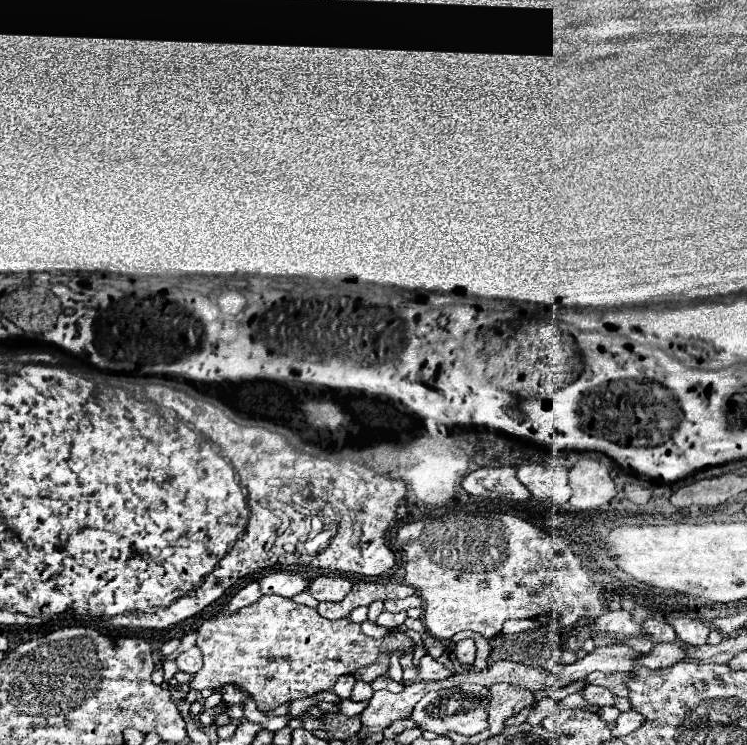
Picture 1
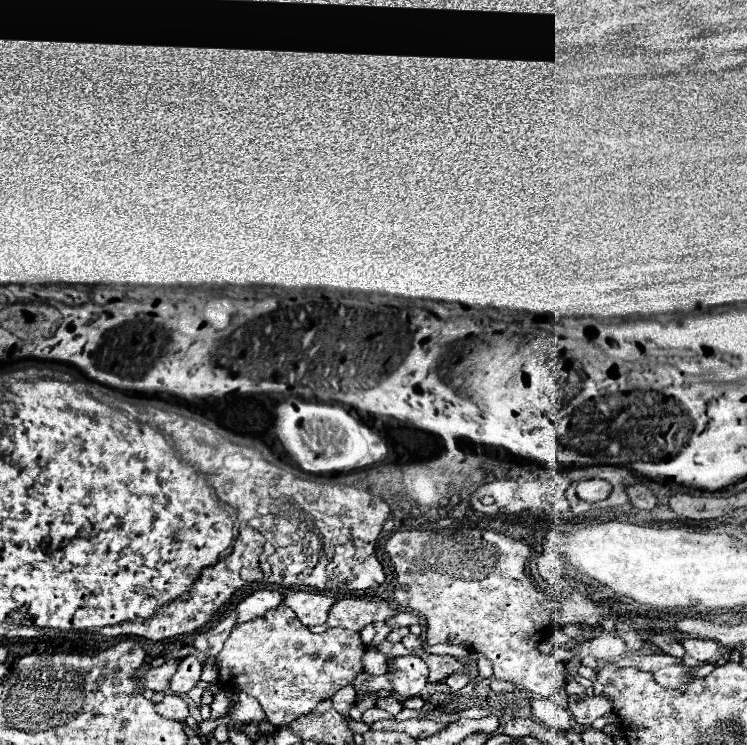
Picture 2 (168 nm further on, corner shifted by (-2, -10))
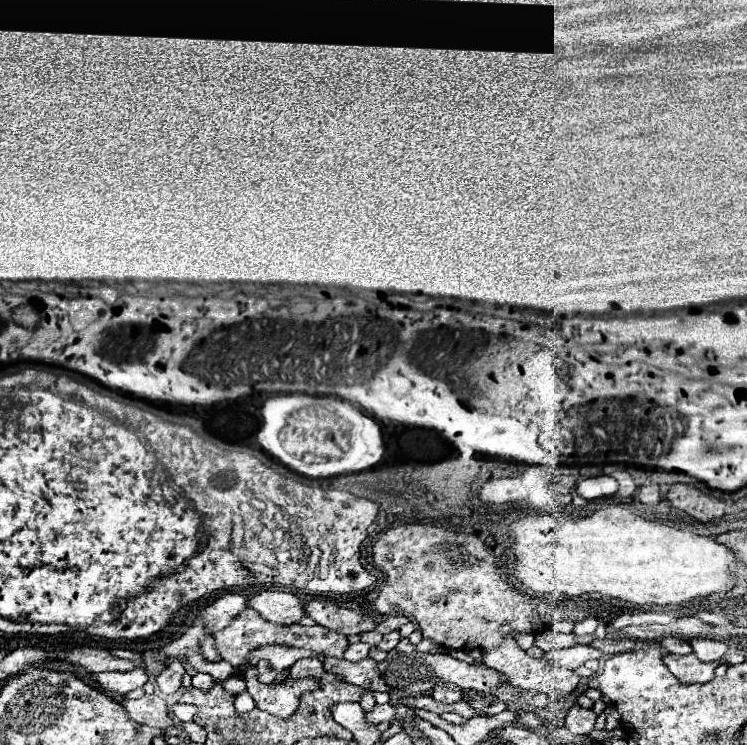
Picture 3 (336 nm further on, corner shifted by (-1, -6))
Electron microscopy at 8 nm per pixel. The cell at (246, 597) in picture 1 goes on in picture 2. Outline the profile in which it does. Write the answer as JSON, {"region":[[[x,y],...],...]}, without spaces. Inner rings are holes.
{"region":[[[231,612],[231,614],[227,614],[219,624],[215,624],[213,628],[209,628],[207,632],[203,632],[203,634],[199,634],[197,638],[195,638],[195,642],[193,642],[193,646],[199,650],[199,652],[203,652],[205,656],[215,656],[221,648],[223,648],[223,642],[227,640],[227,636],[229,636],[229,632],[231,632],[231,628],[237,624],[237,612]]]}

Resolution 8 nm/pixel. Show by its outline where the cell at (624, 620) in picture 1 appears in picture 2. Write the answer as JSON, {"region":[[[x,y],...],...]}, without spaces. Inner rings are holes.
{"region":[[[603,632],[591,640],[579,642],[577,648],[573,648],[573,652],[583,654],[583,656],[589,654],[589,656],[595,656],[597,660],[615,662],[627,652],[627,646],[617,632]]]}

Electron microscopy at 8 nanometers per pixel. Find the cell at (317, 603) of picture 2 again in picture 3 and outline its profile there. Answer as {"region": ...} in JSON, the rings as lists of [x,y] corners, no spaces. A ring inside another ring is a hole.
{"region":[[[260,592],[250,598],[250,606],[256,610],[264,620],[272,624],[294,624],[304,618],[302,602],[288,592]]]}

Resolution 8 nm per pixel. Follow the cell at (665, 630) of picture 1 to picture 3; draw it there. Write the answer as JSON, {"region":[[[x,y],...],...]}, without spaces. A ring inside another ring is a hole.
{"region":[[[664,638],[660,640],[660,646],[670,652],[670,654],[692,654],[692,646],[688,644],[688,640],[682,640],[682,638]]]}

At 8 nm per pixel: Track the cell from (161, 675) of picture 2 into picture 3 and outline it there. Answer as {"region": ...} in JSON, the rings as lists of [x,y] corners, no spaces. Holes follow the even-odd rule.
{"region":[[[136,668],[132,672],[102,672],[92,674],[90,678],[102,692],[112,696],[126,696],[128,692],[142,688],[148,682],[148,674],[142,668]]]}

